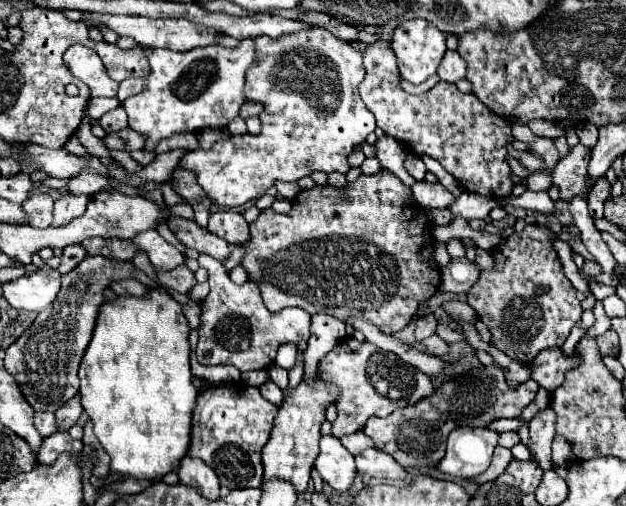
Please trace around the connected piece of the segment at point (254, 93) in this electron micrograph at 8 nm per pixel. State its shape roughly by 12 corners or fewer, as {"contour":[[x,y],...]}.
{"contour":[[256,37],[260,135],[188,151],[218,207],[336,171],[376,129],[362,51]]}

